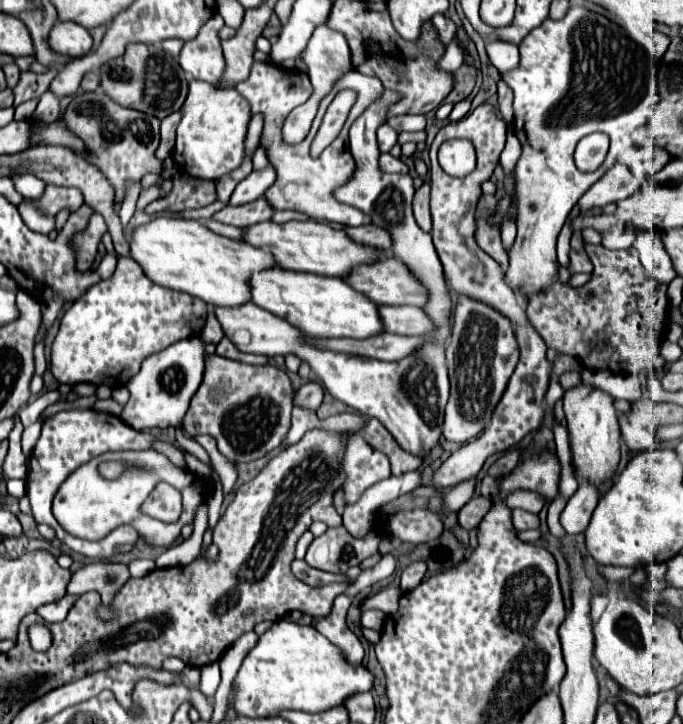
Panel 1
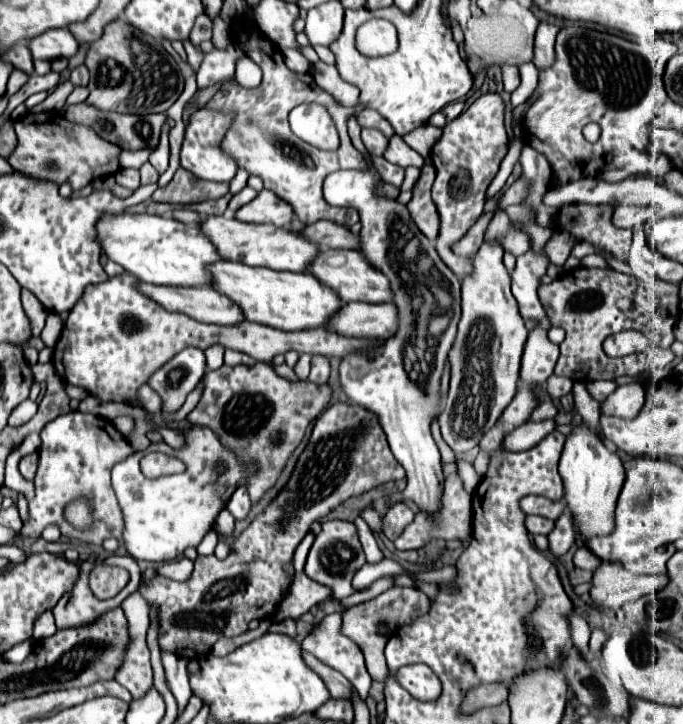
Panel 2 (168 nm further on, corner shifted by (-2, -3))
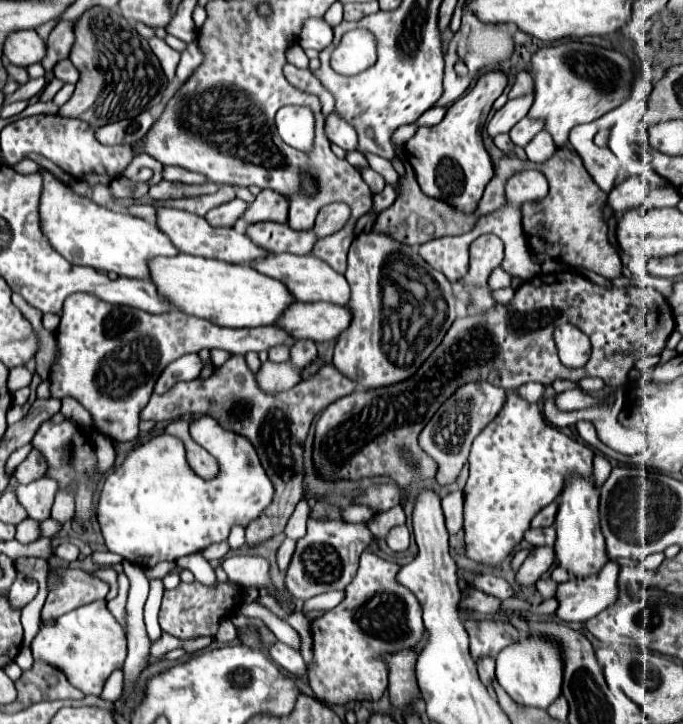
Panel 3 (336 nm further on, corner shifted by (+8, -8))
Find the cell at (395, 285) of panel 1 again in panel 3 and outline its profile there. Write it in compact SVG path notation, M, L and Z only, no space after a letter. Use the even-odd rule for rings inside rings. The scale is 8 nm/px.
M280 253L280 255L270 255L264 261L258 261L256 271L280 279L290 293L296 297L296 301L300 303L316 303L316 301L328 301L328 303L336 303L336 305L348 305L350 301L350 285L348 281L336 273L326 261L320 261L314 255L290 255L290 253Z

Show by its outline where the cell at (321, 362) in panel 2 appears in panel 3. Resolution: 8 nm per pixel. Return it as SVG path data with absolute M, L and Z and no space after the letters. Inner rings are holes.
M296 341L296 345L290 349L290 361L298 369L312 365L312 361L316 357L318 357L318 353L316 353L316 345L312 341Z

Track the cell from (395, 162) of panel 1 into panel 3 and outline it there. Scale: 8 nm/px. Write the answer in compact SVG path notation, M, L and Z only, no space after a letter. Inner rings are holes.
M366 167L366 169L362 169L362 177L368 183L368 187L372 189L372 193L382 193L386 181L384 181L384 177L380 177L380 173L376 173L374 169Z

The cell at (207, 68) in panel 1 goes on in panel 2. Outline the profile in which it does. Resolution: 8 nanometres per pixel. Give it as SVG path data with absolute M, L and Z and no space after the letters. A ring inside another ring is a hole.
M200 14L190 32L190 40L194 42L194 46L200 46L202 40L210 40L210 38L212 38L212 22L206 14Z

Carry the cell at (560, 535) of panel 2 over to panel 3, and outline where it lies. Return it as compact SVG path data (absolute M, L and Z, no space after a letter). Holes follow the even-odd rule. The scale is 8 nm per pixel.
M534 547L530 551L530 555L526 557L526 561L522 563L522 567L518 569L518 583L522 585L532 585L540 579L542 573L546 573L552 563L554 563L556 555L554 555L554 549L552 547Z

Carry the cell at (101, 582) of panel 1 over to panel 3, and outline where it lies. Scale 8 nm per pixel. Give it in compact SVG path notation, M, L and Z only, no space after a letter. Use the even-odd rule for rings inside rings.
M94 601L90 605L78 607L56 619L54 625L40 627L32 641L34 659L42 659L56 665L72 685L76 685L84 695L100 695L104 681L112 671L122 667L126 657L126 635L118 621L106 607L106 601Z

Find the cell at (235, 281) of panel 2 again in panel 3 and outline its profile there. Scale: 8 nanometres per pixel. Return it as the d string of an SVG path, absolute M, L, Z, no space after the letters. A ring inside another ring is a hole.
M184 253L178 257L156 257L150 265L150 279L156 283L160 295L170 299L180 311L222 327L276 325L284 311L296 303L282 281L266 277L250 265L232 265Z

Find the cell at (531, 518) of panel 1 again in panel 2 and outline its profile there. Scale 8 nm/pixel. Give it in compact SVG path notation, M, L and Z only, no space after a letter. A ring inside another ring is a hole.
M526 516L526 528L530 534L544 534L548 536L554 530L554 522L542 516Z

